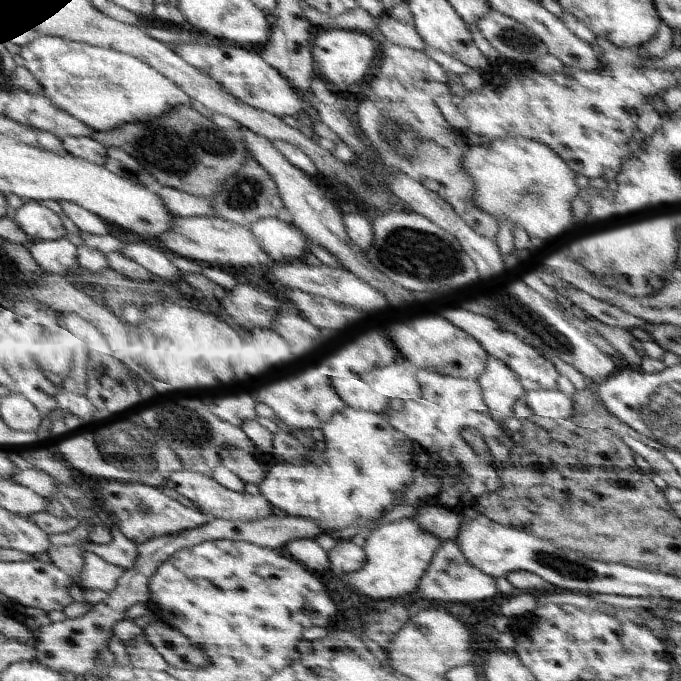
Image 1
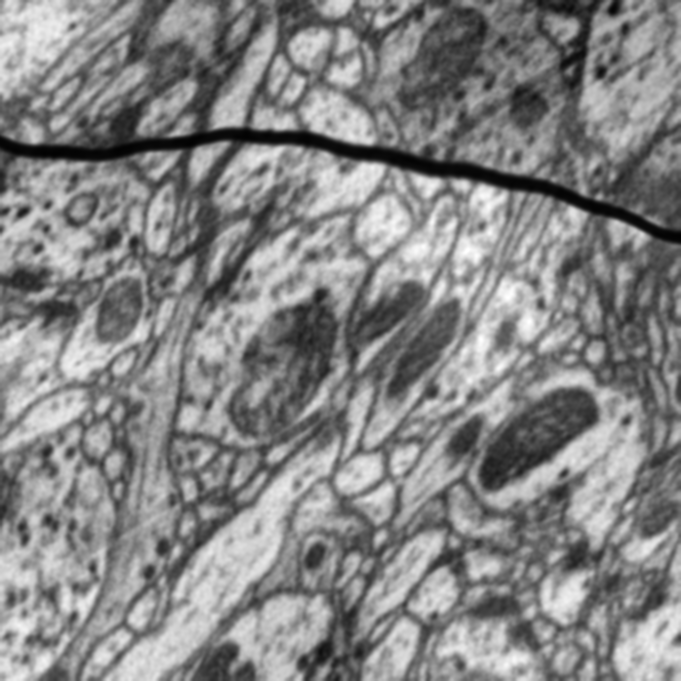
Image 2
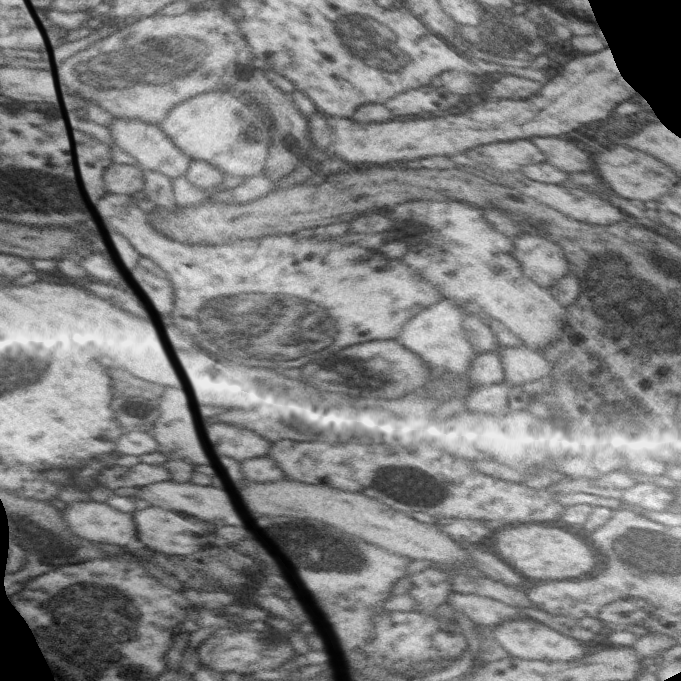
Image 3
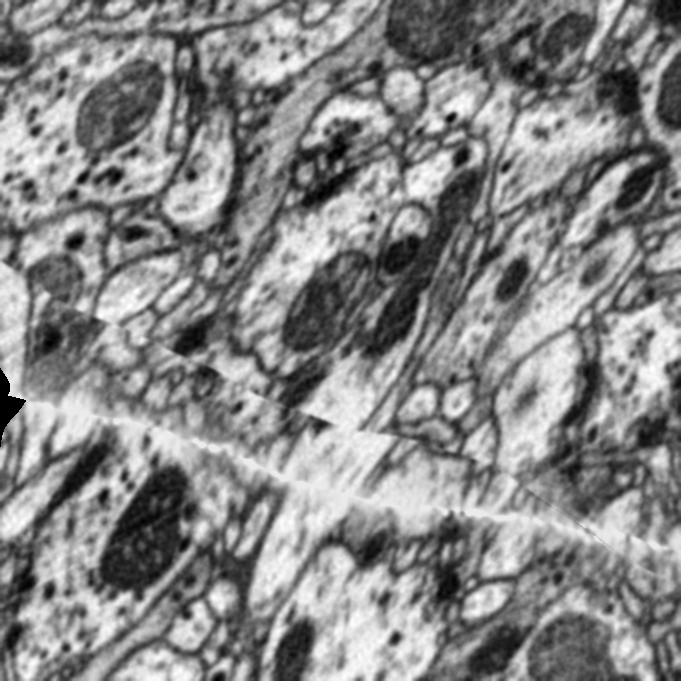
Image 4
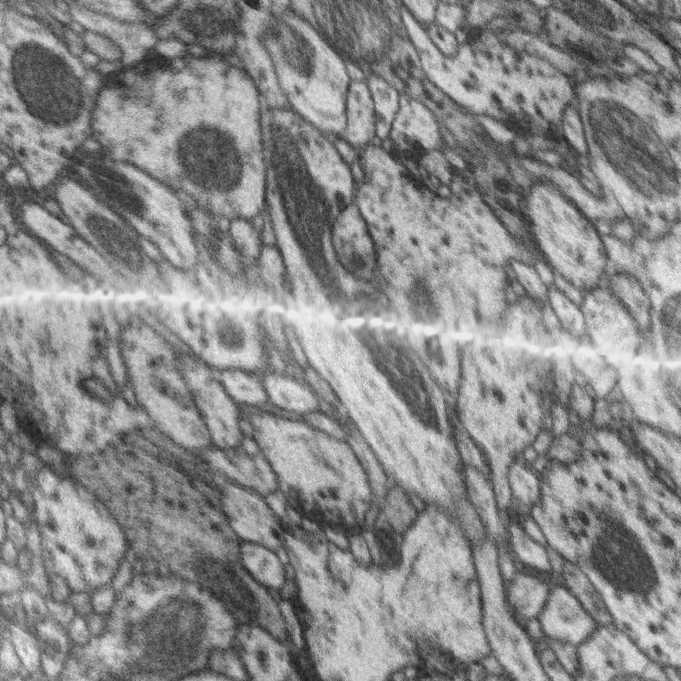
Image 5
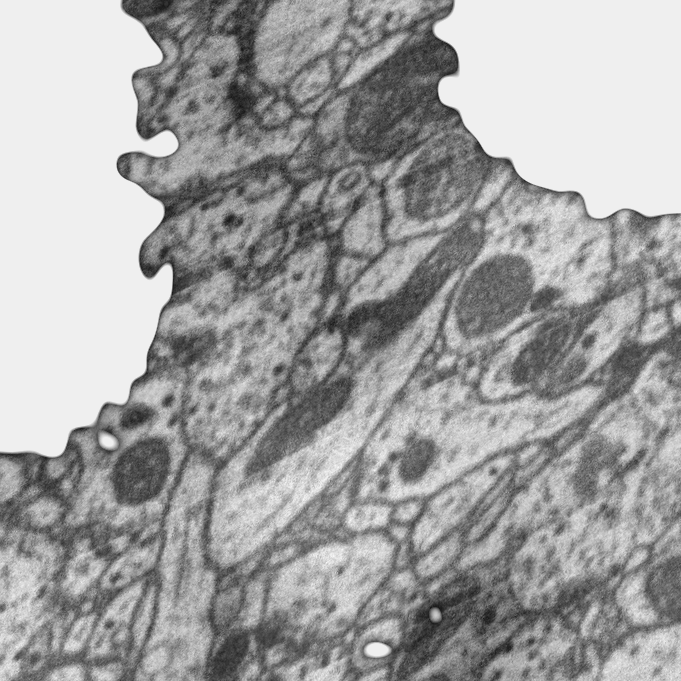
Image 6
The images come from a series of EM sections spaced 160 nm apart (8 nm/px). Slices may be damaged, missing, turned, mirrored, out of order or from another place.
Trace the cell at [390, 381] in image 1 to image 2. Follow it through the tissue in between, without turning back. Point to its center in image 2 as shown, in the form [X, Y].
[382, 225]

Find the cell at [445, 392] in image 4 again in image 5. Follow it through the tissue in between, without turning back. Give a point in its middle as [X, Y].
[242, 387]

